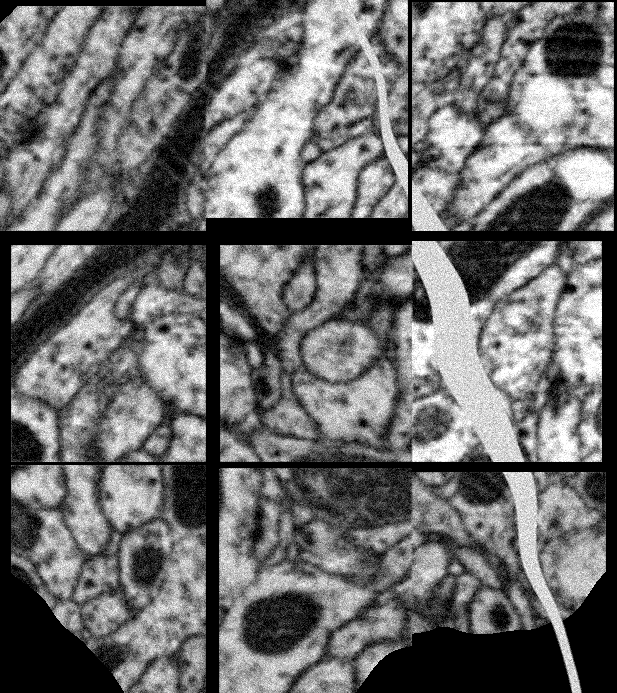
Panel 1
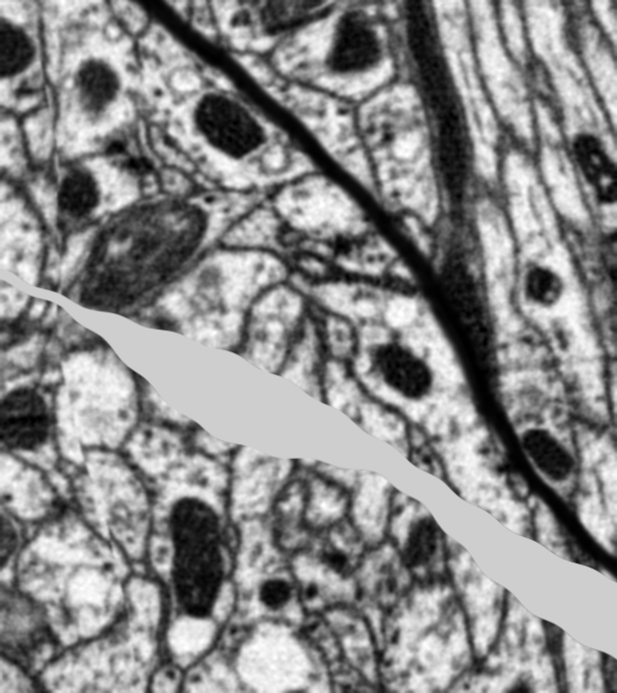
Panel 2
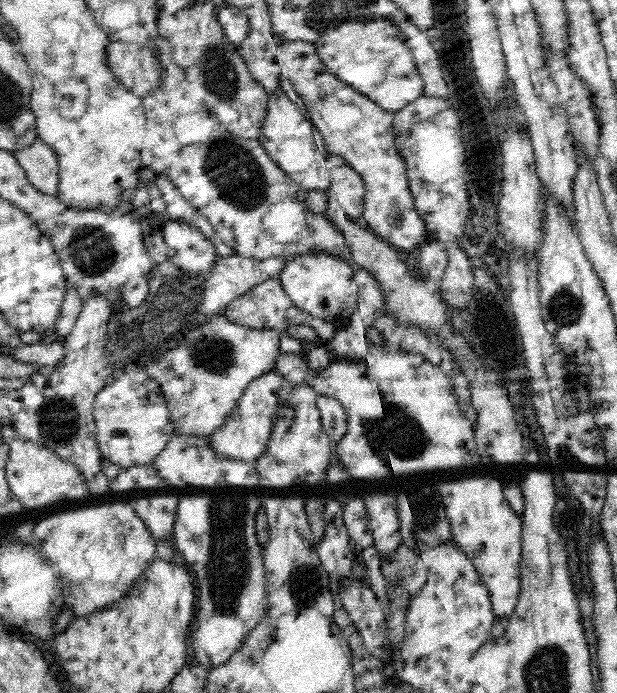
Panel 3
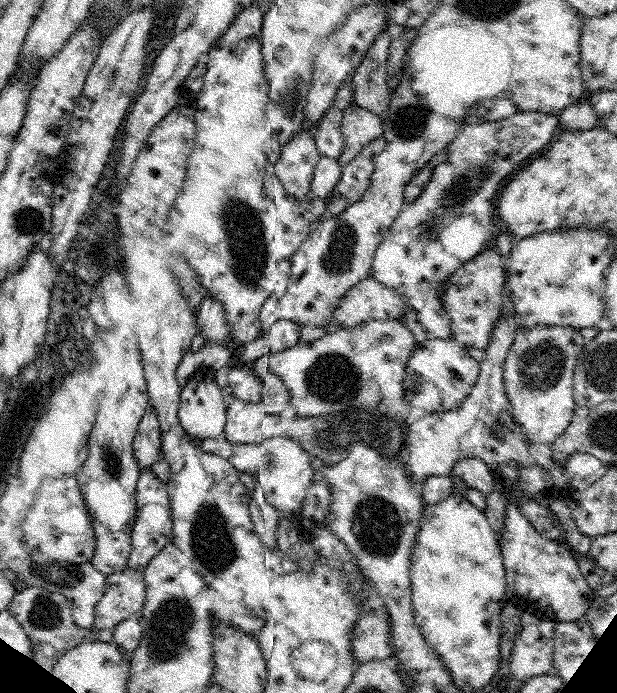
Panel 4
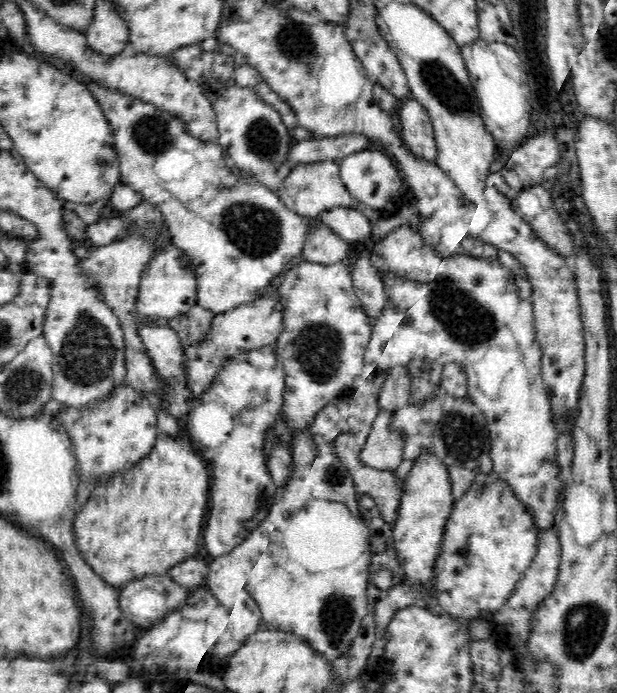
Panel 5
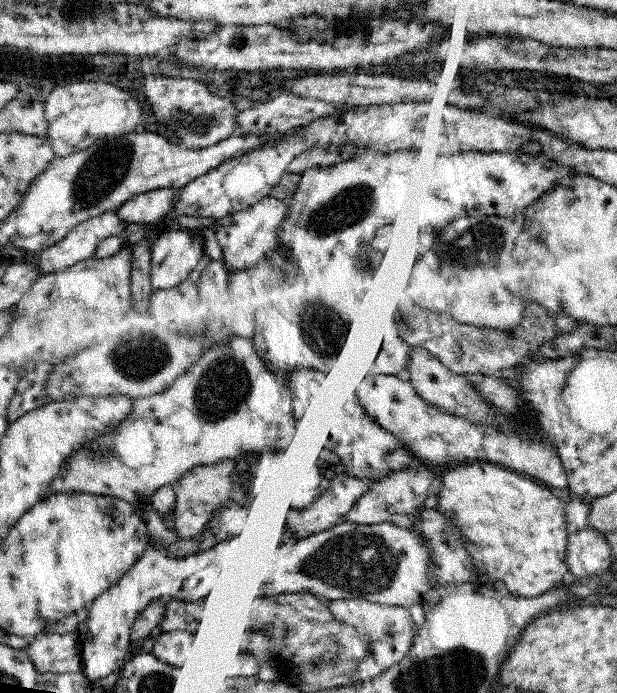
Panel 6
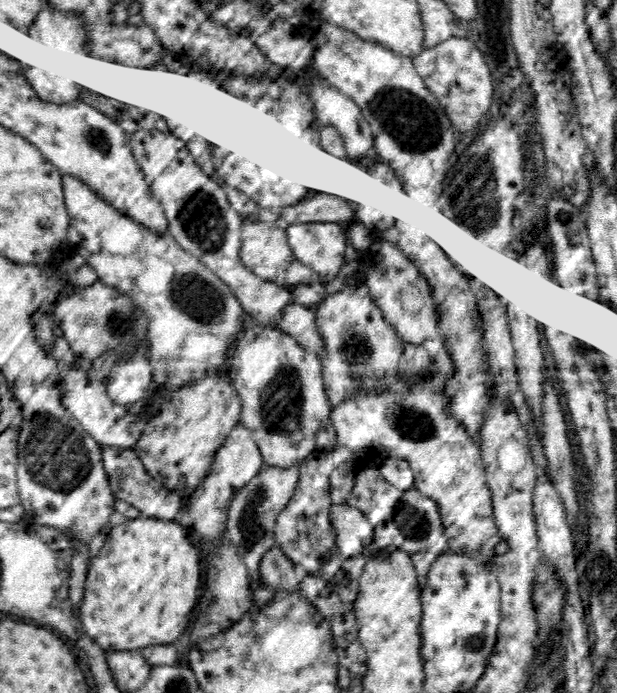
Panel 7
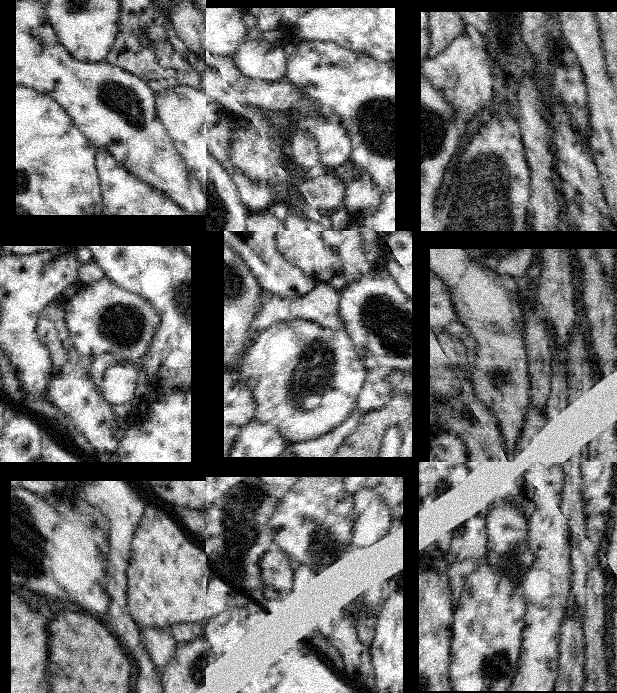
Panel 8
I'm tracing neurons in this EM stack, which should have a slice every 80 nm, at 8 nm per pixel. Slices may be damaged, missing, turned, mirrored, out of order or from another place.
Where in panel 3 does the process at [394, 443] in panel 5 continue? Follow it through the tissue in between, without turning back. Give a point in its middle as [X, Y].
[339, 555]

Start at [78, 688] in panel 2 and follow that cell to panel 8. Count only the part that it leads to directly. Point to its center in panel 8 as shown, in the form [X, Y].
[179, 561]

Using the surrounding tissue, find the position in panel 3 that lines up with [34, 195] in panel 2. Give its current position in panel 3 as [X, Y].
[43, 225]

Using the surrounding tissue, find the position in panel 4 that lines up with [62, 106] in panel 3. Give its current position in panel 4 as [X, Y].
[324, 662]

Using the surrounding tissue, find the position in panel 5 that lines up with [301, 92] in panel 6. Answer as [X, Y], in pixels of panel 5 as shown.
[578, 241]

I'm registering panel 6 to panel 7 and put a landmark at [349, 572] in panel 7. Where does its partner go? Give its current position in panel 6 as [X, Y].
[538, 317]

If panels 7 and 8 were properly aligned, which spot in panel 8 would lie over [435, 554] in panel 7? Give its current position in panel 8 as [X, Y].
[471, 561]

